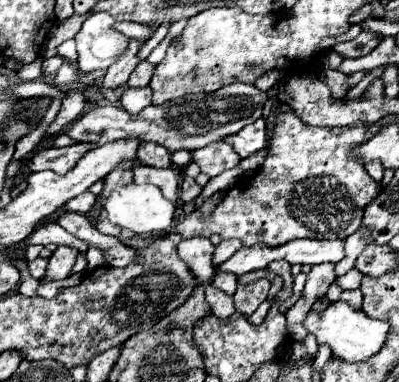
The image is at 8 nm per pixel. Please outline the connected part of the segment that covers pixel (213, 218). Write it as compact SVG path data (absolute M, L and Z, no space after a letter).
M287 111L277 119L269 155L255 177L237 181L207 219L195 211L169 233L179 233L183 239L209 239L217 233L221 239L237 237L247 247L257 243L277 247L301 237L347 239L359 229L365 205L381 191L363 165L347 161L347 149L371 137L367 127L351 127L343 133L333 133L329 127L309 127L293 111Z

